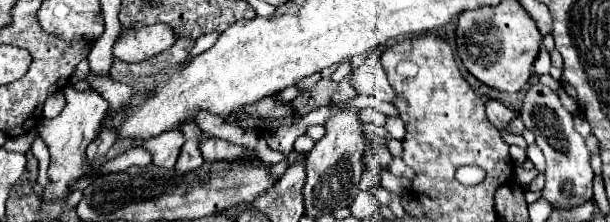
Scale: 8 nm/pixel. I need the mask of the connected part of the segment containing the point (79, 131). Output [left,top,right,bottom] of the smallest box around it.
[38,86,152,200]

